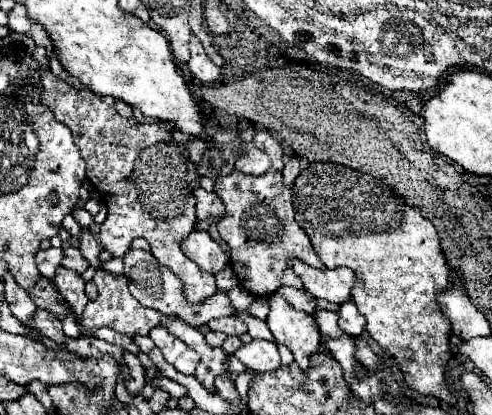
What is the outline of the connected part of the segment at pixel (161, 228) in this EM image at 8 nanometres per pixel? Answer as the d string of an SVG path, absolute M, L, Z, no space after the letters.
M44 48L34 50L34 60L40 64L42 72L40 102L54 112L58 122L66 124L72 130L74 144L78 146L86 162L86 176L98 192L100 202L108 208L108 218L102 222L98 234L102 248L112 256L124 256L132 240L146 238L154 258L182 280L184 296L190 304L200 304L206 298L214 296L218 292L214 284L214 274L200 270L180 250L180 242L194 230L196 224L196 200L190 200L190 196L186 196L182 212L174 212L174 216L154 216L154 212L150 212L150 208L146 208L146 204L138 200L138 180L134 180L138 156L142 156L146 148L154 148L154 144L170 144L170 128L164 122L142 124L134 118L122 118L114 108L114 98L104 98L90 90L74 90L68 82L56 78L50 72Z

